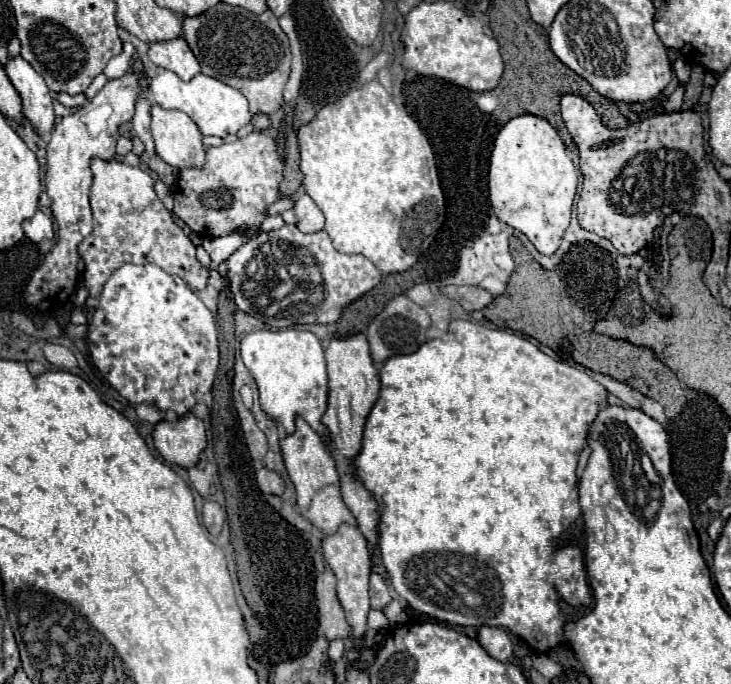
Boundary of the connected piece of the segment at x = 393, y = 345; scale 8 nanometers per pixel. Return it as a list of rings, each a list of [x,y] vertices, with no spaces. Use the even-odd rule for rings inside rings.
[[[405,295],[393,297],[387,303],[387,307],[367,327],[367,339],[369,339],[369,345],[371,345],[373,361],[383,363],[391,355],[407,355],[407,353],[415,351],[415,347],[419,347],[419,343],[427,341],[425,331],[427,331],[429,325],[431,325],[431,319],[429,319],[427,311],[423,307],[419,307],[417,303],[413,303]]]

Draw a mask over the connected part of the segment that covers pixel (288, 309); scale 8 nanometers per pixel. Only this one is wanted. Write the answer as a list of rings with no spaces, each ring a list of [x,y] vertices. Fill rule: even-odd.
[[[283,225],[281,229],[261,233],[239,247],[227,261],[219,265],[219,269],[223,265],[227,271],[223,277],[229,279],[235,305],[275,329],[303,323],[335,323],[349,303],[365,295],[381,281],[381,271],[367,257],[343,255],[333,247],[325,231],[301,233],[295,225]],[[277,267],[285,267],[295,283],[289,295],[285,295],[279,303],[277,295],[273,295],[279,283]]]

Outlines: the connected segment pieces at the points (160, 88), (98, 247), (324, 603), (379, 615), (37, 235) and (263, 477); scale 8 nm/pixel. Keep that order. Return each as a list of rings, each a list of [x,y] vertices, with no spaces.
[[[161,71],[159,75],[155,75],[151,79],[149,91],[153,93],[155,101],[161,107],[179,109],[179,111],[187,113],[199,125],[199,131],[203,135],[225,137],[229,133],[237,133],[243,125],[247,125],[251,121],[251,113],[249,113],[245,95],[239,89],[233,89],[203,73],[195,75],[191,81],[181,81],[173,71]]]
[[[117,159],[91,161],[93,187],[91,209],[95,229],[79,245],[79,255],[85,261],[85,287],[91,297],[99,297],[105,281],[125,263],[151,263],[171,275],[179,275],[193,291],[205,289],[209,271],[197,261],[195,245],[175,225],[171,211],[155,195],[155,181],[139,167],[129,167]]]
[[[325,569],[315,579],[315,601],[319,609],[319,627],[327,639],[345,639],[349,637],[349,623],[345,619],[343,607],[339,605],[335,593],[335,575],[331,569]]]
[[[371,609],[369,611],[369,629],[371,631],[379,631],[379,629],[389,629],[389,619],[385,617],[385,613],[383,611],[379,611],[379,609]]]
[[[37,211],[31,219],[27,219],[23,223],[23,231],[33,243],[39,243],[43,239],[53,239],[53,233],[55,233],[51,219],[43,211]]]
[[[265,467],[259,469],[255,479],[257,479],[257,485],[259,485],[259,489],[263,493],[283,495],[283,491],[285,491],[285,481],[275,471],[271,471],[271,469],[265,469]]]

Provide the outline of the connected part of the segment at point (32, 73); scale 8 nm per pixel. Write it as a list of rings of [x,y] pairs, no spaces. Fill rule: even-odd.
[[[15,57],[5,67],[9,81],[17,89],[23,105],[25,119],[33,125],[39,137],[53,131],[53,95],[45,85],[45,79],[23,57]]]

